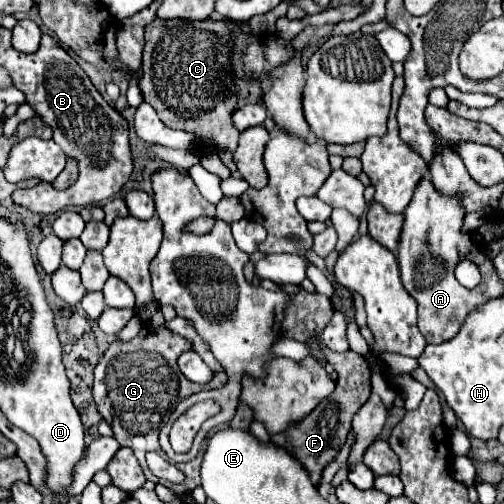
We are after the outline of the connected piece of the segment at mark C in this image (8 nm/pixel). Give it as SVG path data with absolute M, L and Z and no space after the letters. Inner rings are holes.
M154 19L152 25L146 29L146 45L142 55L142 79L140 79L140 91L144 101L148 101L154 109L160 121L172 129L184 129L188 133L194 133L194 153L204 155L206 151L234 151L238 143L240 131L232 125L232 113L238 105L238 89L236 89L236 77L232 69L232 39L234 29L238 29L236 21L162 21Z

